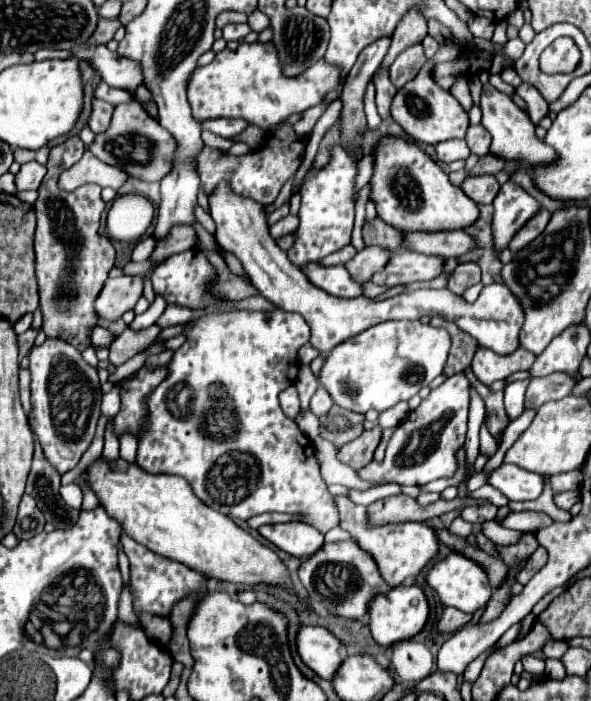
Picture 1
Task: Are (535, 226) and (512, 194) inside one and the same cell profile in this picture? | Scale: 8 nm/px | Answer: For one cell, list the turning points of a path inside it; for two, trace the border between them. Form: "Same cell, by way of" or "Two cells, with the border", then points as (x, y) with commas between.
Two cells, with the border (508, 247), (512, 238), (518, 233), (518, 230), (521, 230), (522, 226), (541, 208)

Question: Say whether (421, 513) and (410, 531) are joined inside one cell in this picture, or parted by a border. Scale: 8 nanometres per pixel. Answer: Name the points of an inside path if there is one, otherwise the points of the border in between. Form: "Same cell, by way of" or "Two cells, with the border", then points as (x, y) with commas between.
Two cells, with the border (367, 507), (367, 515), (369, 516), (371, 523), (374, 523), (375, 525), (407, 521), (425, 522)

